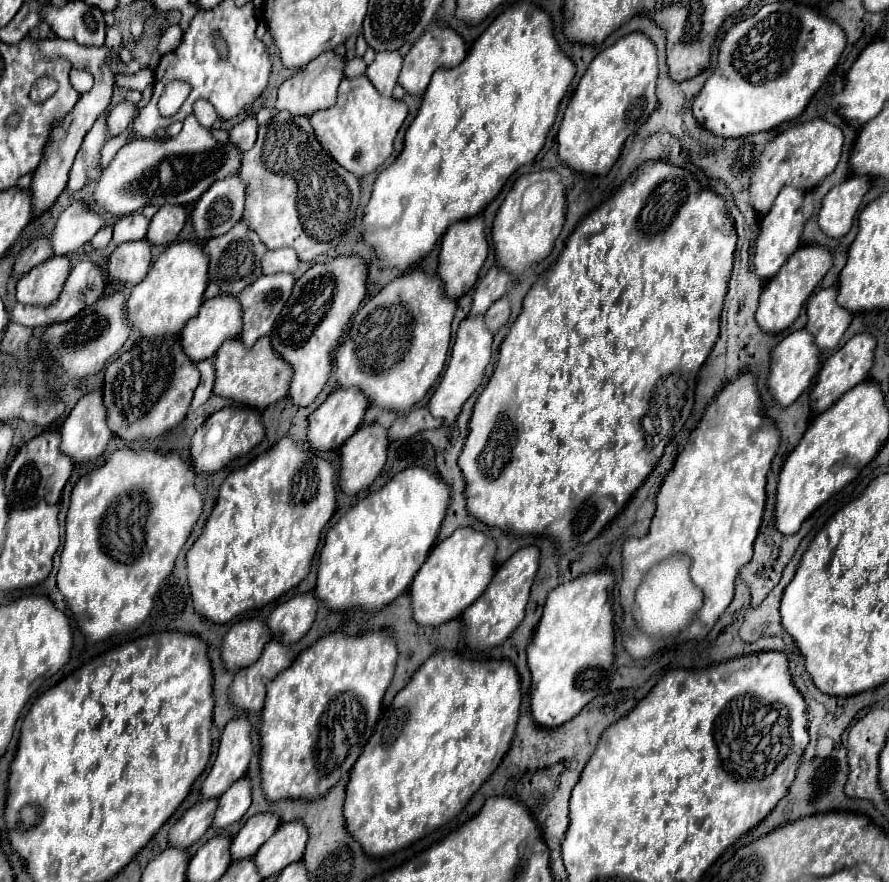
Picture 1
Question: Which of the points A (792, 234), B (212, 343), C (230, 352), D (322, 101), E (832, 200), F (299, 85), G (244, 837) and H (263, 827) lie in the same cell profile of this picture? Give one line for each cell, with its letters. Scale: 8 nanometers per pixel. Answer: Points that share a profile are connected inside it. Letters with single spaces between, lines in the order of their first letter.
A
B
C
D F
E
G H

